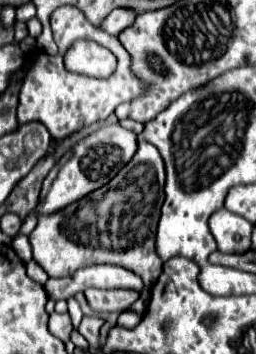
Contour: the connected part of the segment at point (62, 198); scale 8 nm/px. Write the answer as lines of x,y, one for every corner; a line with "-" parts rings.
105,125
93,131
91,135
81,139
71,151
67,151
49,171
49,175
43,181
43,189
35,213
49,215
53,211
67,207
73,201
79,201
91,191
107,185
121,171
121,167
129,163
135,151
137,151
137,135
133,131
123,129
121,125

